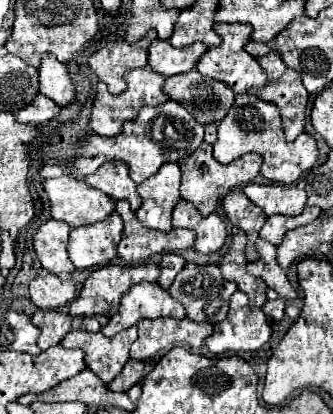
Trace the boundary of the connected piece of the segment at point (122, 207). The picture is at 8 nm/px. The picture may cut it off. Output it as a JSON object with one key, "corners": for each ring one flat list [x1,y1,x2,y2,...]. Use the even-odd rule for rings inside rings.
{"corners":[[124,200,116,204,116,212,124,220,124,234,118,244,118,256,124,258,128,264,140,264,154,254,166,254,194,246,196,240,194,230,188,228,172,228,170,232,150,230,138,222,136,214]]}

